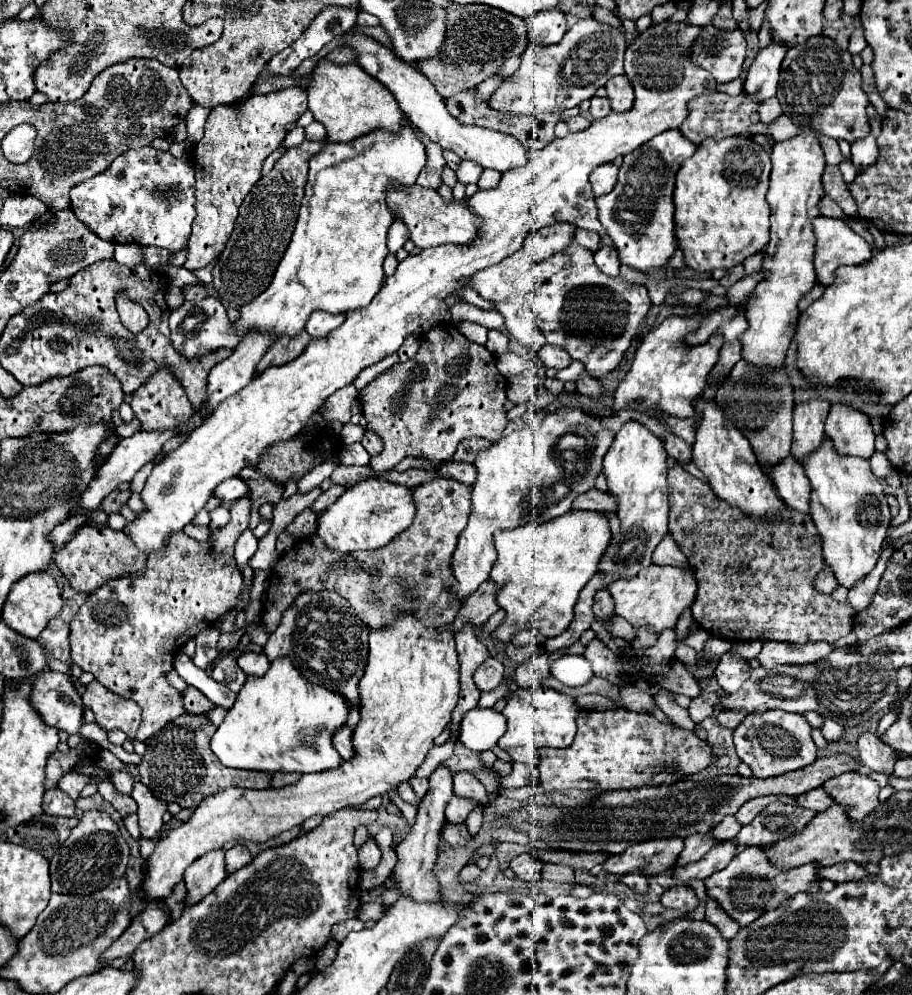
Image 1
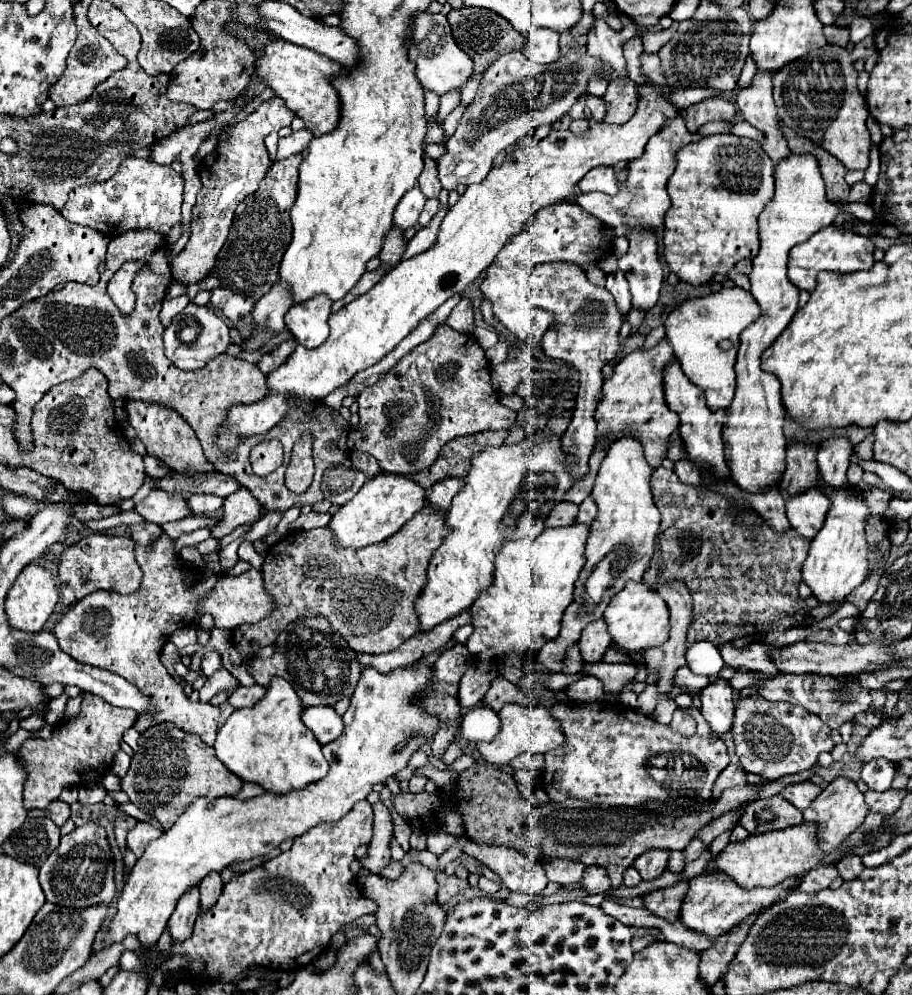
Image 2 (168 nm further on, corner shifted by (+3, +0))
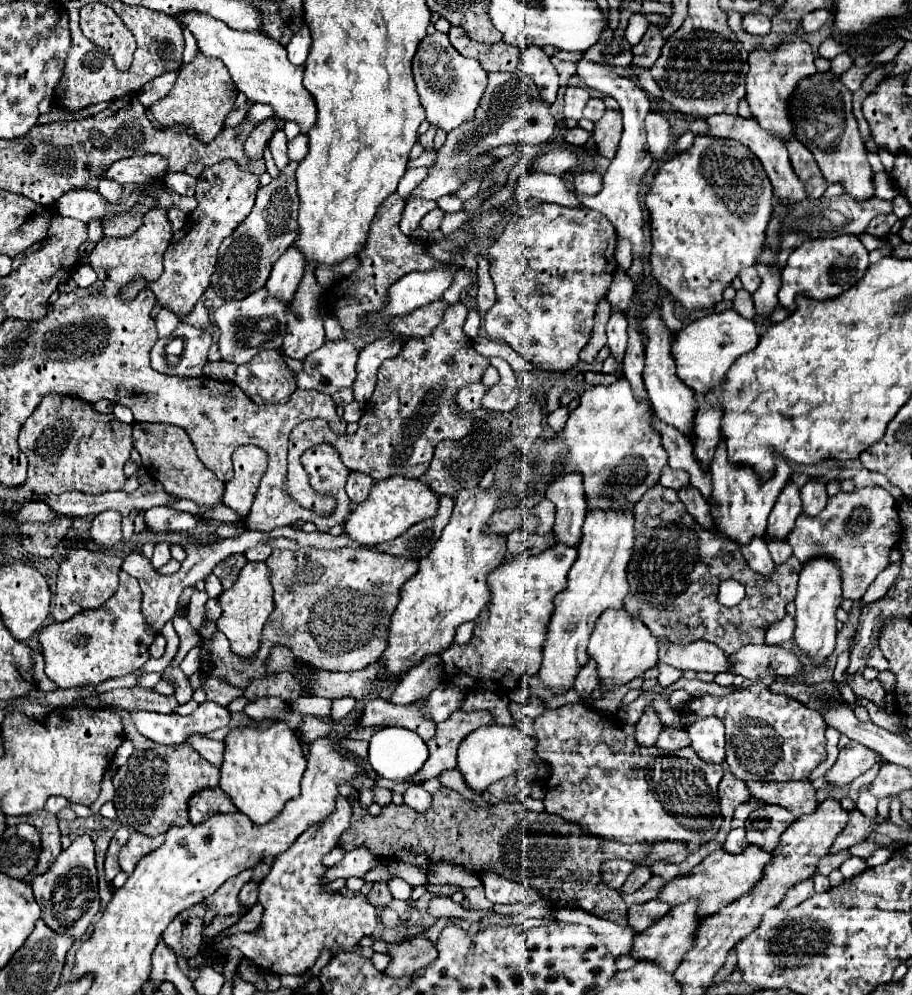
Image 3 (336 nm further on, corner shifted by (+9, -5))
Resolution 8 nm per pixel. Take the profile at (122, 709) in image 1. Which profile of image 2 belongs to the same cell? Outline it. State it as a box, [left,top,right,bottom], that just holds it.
[19,693,137,809]

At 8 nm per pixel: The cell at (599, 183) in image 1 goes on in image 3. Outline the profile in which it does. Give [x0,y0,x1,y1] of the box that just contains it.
[573,172,603,196]

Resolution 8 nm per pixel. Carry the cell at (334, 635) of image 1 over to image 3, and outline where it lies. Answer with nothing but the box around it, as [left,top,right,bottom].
[245,672,305,700]

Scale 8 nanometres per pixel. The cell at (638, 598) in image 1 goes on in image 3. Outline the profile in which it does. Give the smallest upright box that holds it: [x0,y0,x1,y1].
[587,610,659,688]

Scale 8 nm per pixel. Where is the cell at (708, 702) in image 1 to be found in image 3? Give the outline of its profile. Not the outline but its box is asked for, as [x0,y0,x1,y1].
[655,728,689,752]

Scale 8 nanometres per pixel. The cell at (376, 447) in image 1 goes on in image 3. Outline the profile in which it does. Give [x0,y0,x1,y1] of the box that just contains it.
[347,472,373,504]

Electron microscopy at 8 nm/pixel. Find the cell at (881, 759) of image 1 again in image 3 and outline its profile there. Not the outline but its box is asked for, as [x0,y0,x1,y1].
[857,788,877,818]

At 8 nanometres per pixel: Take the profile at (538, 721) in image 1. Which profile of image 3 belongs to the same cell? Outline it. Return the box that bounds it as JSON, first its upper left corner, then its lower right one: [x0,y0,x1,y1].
[457,726,535,794]

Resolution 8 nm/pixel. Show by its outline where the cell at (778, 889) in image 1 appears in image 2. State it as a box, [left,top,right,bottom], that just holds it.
[681,873,797,937]

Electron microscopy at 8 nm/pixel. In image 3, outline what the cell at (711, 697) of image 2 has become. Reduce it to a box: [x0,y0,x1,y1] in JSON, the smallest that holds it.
[689,718,725,764]

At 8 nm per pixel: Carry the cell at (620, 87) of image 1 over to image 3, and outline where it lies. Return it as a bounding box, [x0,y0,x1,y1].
[591,110,623,160]

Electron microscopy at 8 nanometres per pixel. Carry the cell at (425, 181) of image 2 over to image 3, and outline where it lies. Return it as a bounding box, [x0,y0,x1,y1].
[401,198,437,236]

